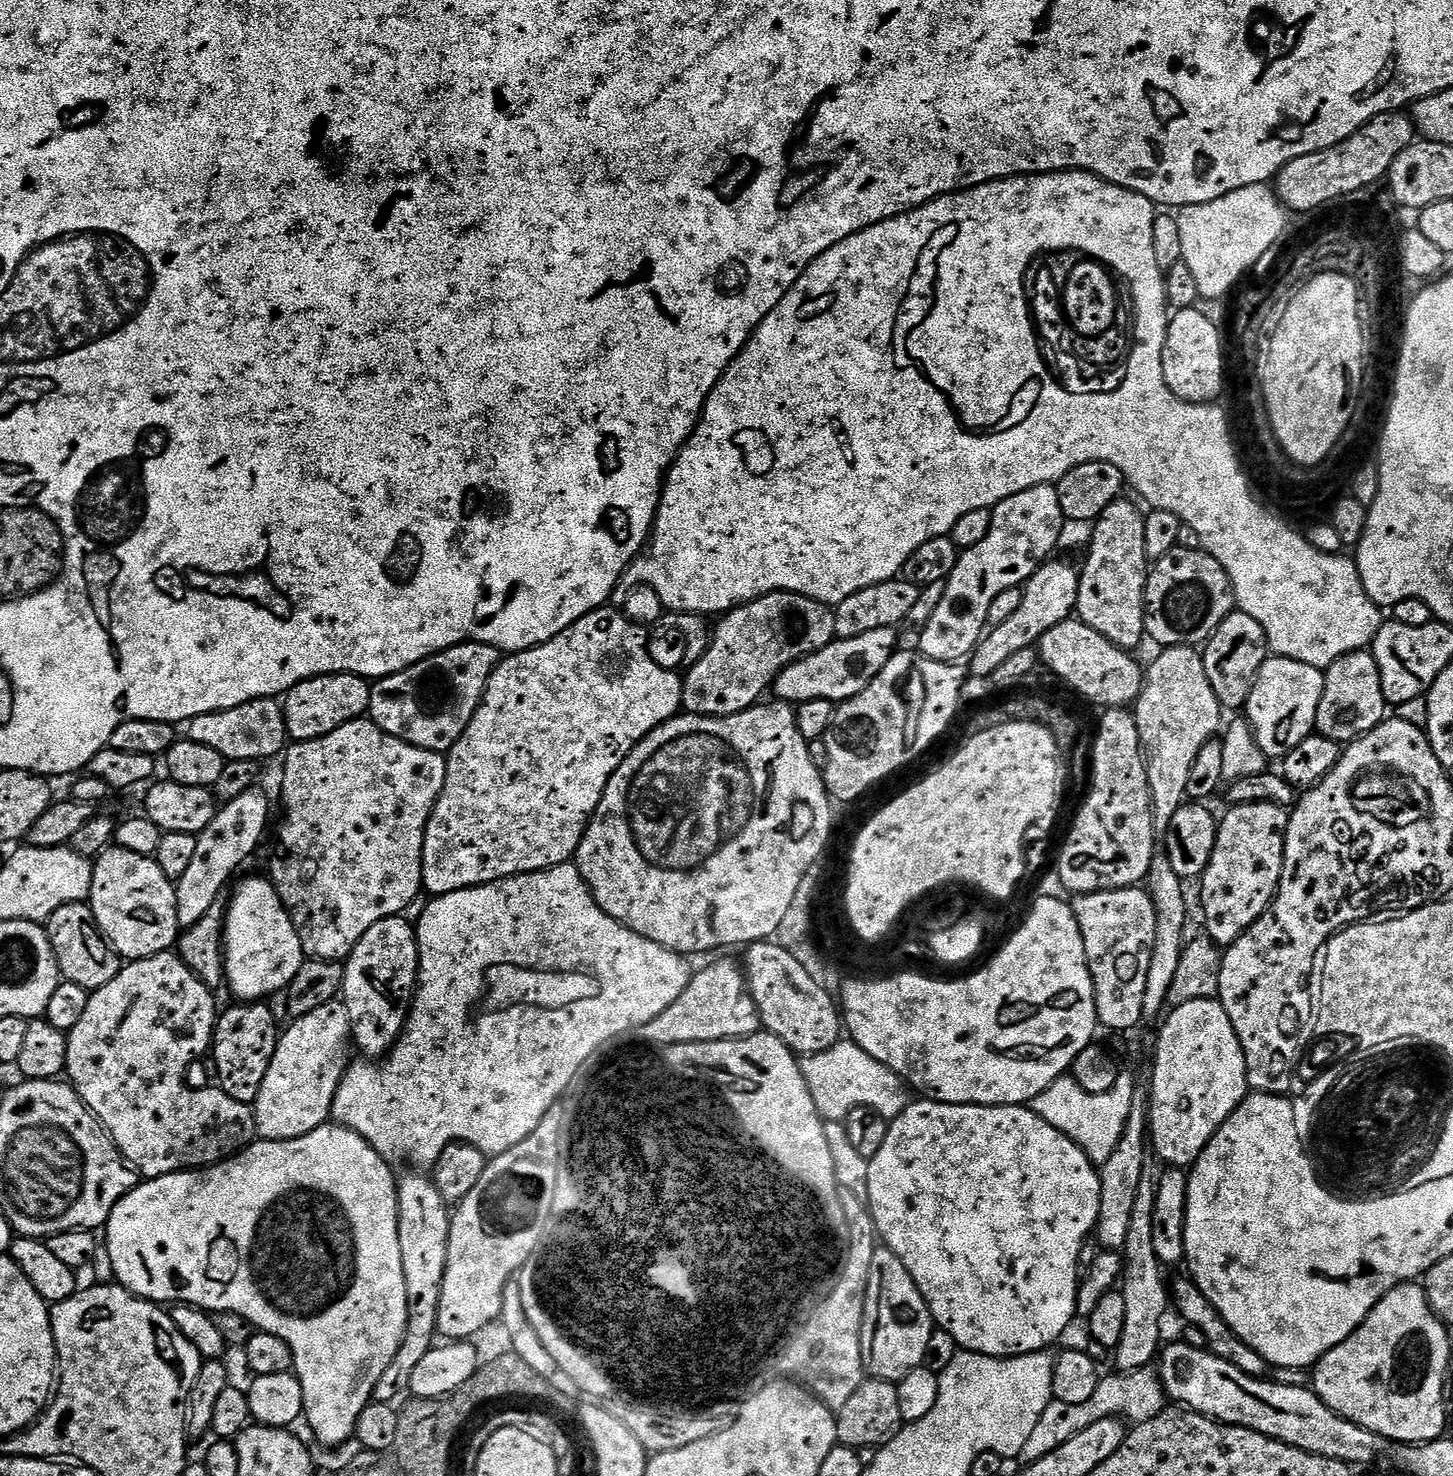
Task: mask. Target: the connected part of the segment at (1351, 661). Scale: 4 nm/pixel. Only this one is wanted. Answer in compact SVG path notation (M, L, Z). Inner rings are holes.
M1371 651L1351 652L1338 658L1324 672L1324 689L1322 702L1318 702L1315 731L1337 742L1356 740L1386 719L1384 708L1386 701L1378 662L1374 662Z

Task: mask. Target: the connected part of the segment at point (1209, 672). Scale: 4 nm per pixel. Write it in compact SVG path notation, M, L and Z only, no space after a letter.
M1233 610L1203 645L1202 655L1206 666L1206 678L1210 678L1210 686L1218 698L1221 709L1243 709L1250 698L1250 690L1254 690L1258 670L1262 670L1262 666L1268 661L1270 649L1262 626L1258 626L1258 622L1250 618L1250 614Z

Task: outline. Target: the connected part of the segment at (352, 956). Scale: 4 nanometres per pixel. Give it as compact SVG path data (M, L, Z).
M403 915L374 922L343 961L342 1003L350 1014L352 1039L365 1057L384 1058L404 1032L420 978L420 951L413 921Z

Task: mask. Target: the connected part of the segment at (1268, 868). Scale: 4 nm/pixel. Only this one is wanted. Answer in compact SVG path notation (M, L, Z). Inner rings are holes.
M1234 804L1227 809L1225 816L1221 815L1216 830L1216 845L1214 854L1206 866L1204 875L1199 877L1200 908L1204 911L1204 928L1206 935L1214 943L1221 946L1233 944L1245 930L1254 926L1258 918L1272 904L1282 878L1284 865L1284 839L1288 829L1289 809L1281 808L1279 804Z

